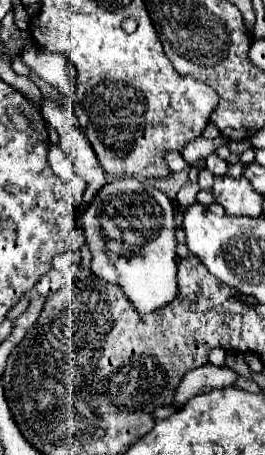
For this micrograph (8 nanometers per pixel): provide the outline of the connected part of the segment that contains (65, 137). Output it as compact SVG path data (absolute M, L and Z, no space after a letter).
M44 100L42 116L50 126L56 128L56 132L60 136L60 148L72 158L74 172L86 180L84 200L76 208L76 224L78 224L78 228L82 228L82 218L80 218L82 208L86 208L86 204L90 204L90 200L94 198L94 192L98 192L98 188L102 188L102 184L106 184L106 174L104 174L102 166L98 164L98 158L94 156L94 150L92 150L90 142L86 140L84 132L78 128L76 116L72 114L70 108L60 106L52 100Z

